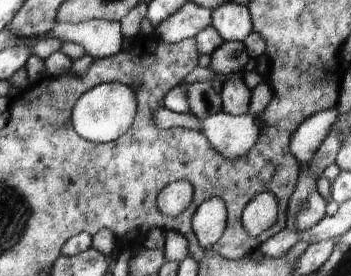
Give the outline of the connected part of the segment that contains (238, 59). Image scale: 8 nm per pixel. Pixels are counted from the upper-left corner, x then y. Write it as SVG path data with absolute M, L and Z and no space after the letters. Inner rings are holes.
M223 41L210 59L210 69L218 75L230 75L244 70L250 61L244 41Z

